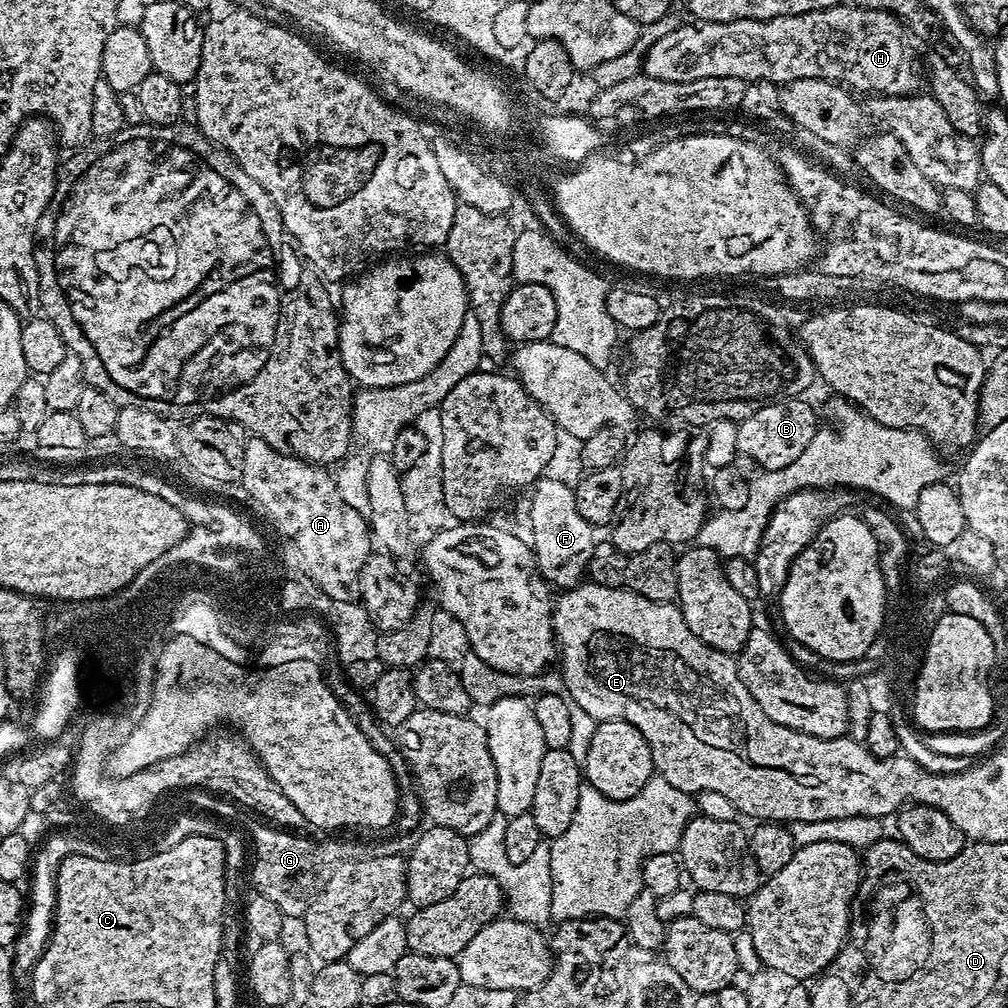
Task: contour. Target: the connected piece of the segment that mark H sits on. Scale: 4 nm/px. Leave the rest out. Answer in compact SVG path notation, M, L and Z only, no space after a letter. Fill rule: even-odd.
M838 2L833 8L797 16L769 20L731 20L730 22L683 22L664 38L659 38L643 56L642 72L667 82L696 82L706 78L740 78L747 82L765 80L785 85L802 78L839 82L849 89L874 92L877 97L910 96L921 91L922 64L916 61L914 37L904 23L890 12L858 8L855 3Z

